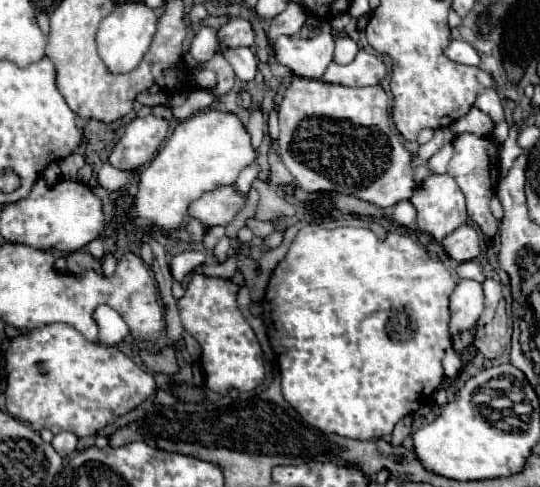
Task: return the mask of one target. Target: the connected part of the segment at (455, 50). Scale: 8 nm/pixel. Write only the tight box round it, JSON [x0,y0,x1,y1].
[445,40,481,66]

